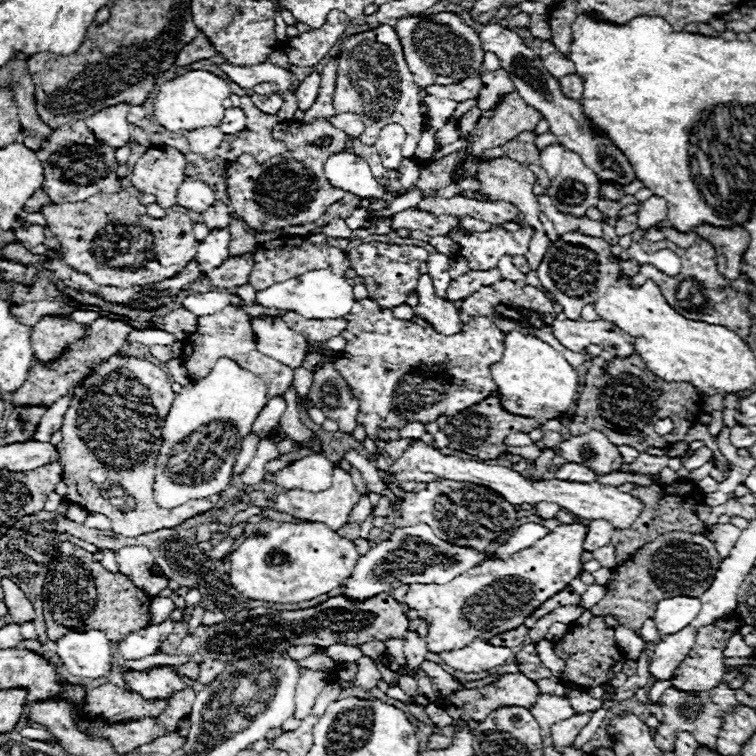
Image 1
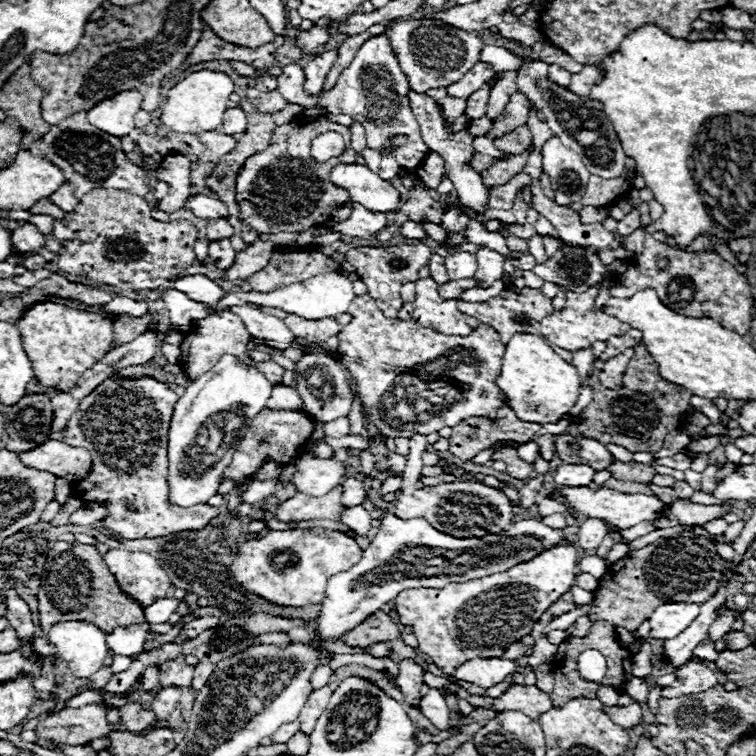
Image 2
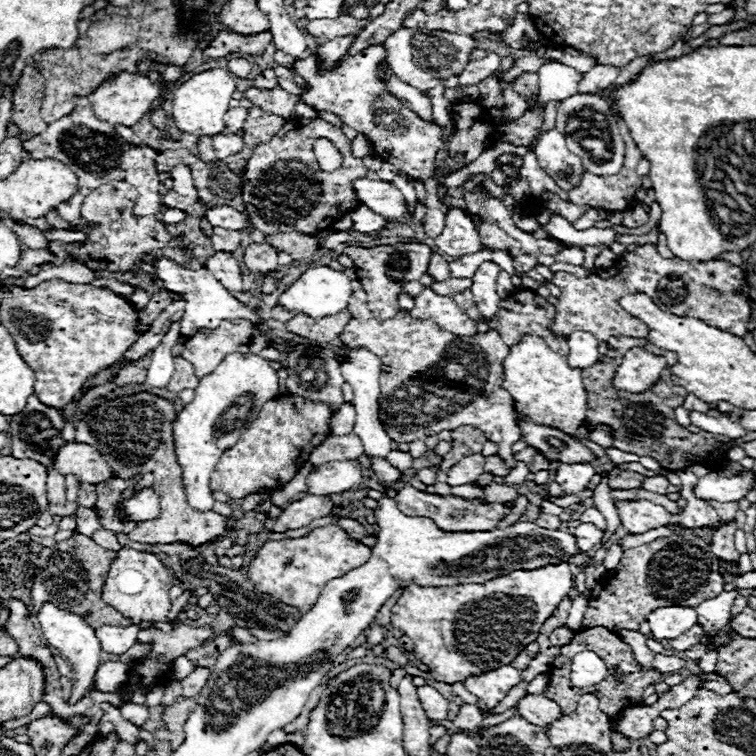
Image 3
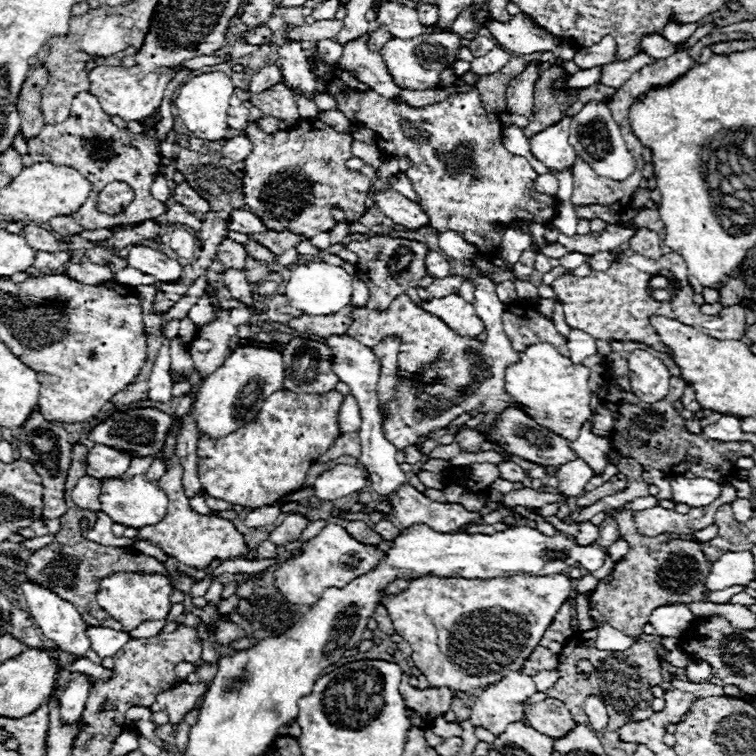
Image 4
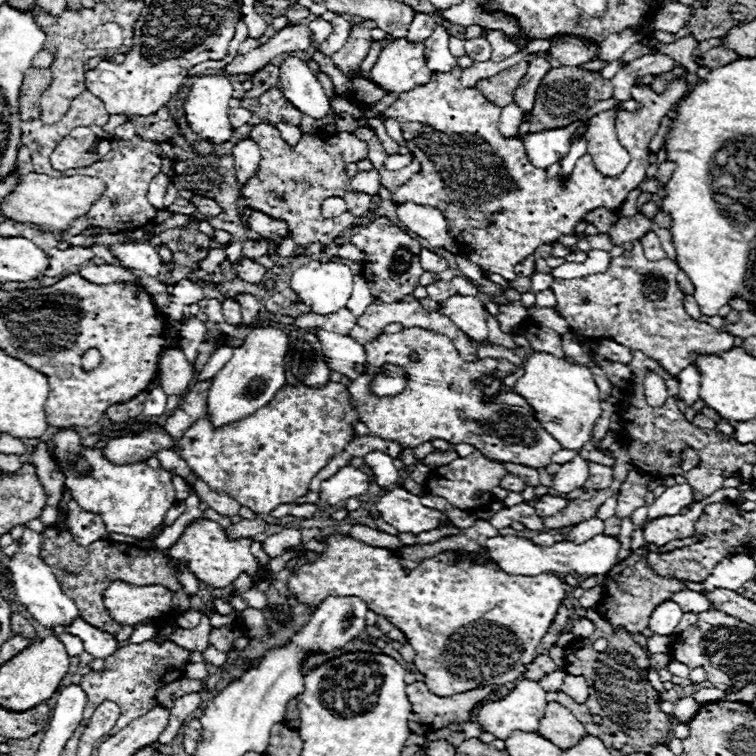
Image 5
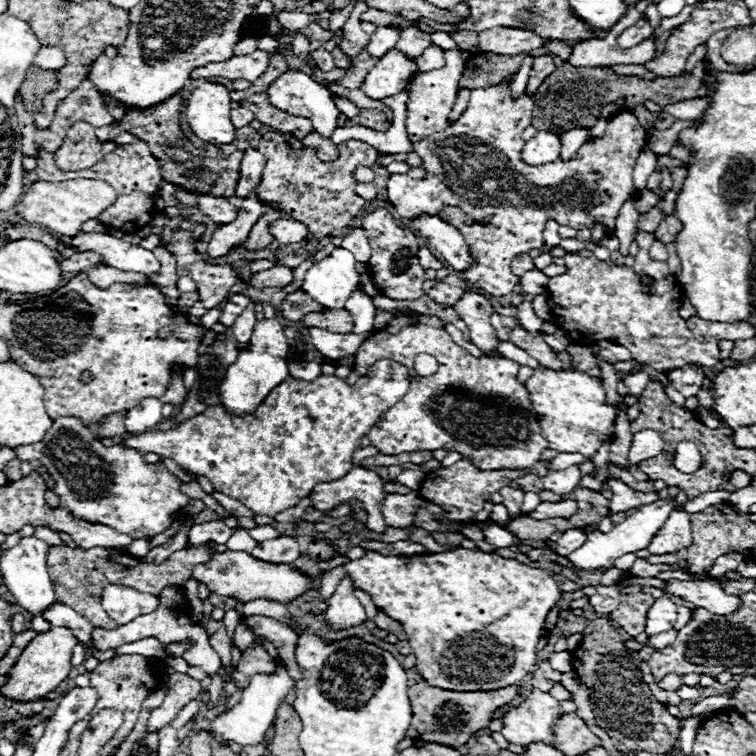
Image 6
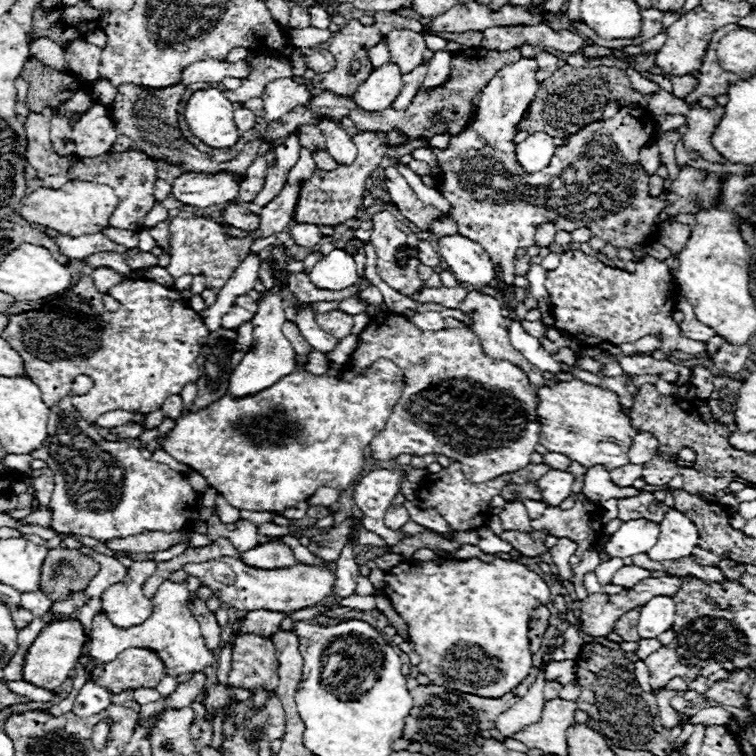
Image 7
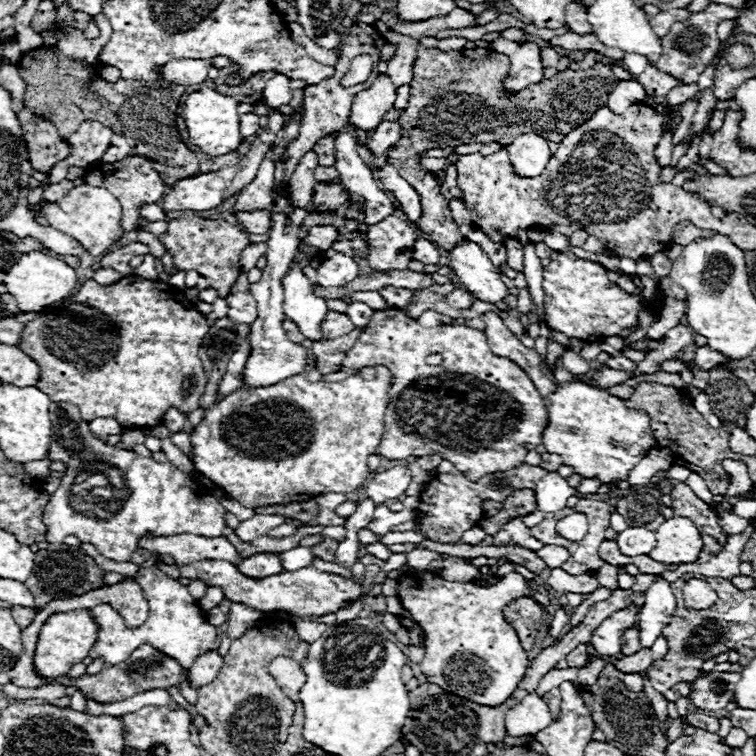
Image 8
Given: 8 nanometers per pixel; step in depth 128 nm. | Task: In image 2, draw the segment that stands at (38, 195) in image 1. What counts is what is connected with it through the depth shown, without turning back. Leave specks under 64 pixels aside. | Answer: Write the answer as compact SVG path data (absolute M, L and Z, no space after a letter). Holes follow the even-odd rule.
M48 198L34 204L34 208L30 208L30 214L46 214L46 216L52 216L54 220L60 220L64 216L64 212L58 206L54 206Z

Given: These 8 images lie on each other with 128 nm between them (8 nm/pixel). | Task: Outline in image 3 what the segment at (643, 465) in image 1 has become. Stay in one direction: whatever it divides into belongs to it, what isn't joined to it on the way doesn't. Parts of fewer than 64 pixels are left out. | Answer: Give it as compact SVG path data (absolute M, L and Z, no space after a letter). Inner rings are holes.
M612 468L608 472L608 486L610 486L610 490L632 490L632 488L640 488L642 482L644 482L644 476L636 474L636 472L618 470L618 468Z

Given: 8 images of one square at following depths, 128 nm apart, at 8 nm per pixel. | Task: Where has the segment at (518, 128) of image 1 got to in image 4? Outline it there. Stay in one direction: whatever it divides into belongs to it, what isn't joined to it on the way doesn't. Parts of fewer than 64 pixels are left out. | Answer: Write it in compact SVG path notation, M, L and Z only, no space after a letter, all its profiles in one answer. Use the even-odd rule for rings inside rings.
M540 60L528 64L528 68L518 74L506 90L506 110L510 114L530 116L534 110L534 84L540 76Z

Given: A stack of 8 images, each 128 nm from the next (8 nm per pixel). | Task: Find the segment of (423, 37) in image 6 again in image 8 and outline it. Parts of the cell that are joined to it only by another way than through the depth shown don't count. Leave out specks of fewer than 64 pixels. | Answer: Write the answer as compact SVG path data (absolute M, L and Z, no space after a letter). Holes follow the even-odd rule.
M394 32L384 34L386 42L392 42L398 46L396 56L388 62L388 78L396 88L410 84L412 80L412 62L416 56L416 46L420 44L418 40L410 40L408 36L394 36Z

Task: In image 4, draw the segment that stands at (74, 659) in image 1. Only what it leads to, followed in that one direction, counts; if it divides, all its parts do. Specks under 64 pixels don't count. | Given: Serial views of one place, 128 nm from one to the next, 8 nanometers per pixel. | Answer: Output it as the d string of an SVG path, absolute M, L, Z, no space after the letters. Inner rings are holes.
M28 580L22 584L22 594L24 594L24 600L28 604L30 616L36 620L36 626L42 630L42 634L46 638L54 640L60 650L64 650L68 654L76 654L76 656L82 656L90 650L90 640L86 636L86 624L82 622L78 610L68 600L62 600L52 590L48 590L40 584L32 584ZM80 674L78 678L70 680L70 684L60 692L60 720L62 724L74 724L80 720L84 704L88 700L90 684L86 680L86 674Z

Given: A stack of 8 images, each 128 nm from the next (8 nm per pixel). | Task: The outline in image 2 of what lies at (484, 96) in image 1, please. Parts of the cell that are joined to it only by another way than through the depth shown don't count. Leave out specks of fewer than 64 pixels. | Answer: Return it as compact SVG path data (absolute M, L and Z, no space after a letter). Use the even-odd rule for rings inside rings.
M504 72L504 74L502 74L502 80L500 80L500 82L496 84L496 88L490 92L490 100L488 100L488 108L486 108L486 116L488 116L490 120L496 120L496 118L502 114L508 98L510 98L510 94L518 90L518 86L516 86L516 76L518 76L516 72Z

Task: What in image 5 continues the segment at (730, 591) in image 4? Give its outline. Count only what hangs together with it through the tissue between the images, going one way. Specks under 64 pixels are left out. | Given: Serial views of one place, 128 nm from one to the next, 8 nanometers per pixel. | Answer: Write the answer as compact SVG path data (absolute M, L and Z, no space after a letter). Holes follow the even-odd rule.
M682 590L682 592L676 592L670 596L670 600L674 600L682 610L684 614L686 612L702 612L702 610L708 610L710 604L708 600L700 594L700 592L692 592L692 590Z

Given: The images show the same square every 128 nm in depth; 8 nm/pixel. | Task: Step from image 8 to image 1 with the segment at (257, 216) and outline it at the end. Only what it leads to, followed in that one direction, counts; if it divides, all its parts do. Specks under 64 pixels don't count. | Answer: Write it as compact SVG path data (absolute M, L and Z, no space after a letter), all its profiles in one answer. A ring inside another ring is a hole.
M150 148L134 166L132 186L144 194L154 194L156 202L168 210L176 206L176 190L184 182L186 158L176 148Z

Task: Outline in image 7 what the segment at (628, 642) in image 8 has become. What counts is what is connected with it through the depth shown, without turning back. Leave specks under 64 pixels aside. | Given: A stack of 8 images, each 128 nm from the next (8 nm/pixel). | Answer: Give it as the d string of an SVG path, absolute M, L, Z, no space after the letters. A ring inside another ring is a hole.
M634 608L634 610L626 612L626 614L614 624L614 632L616 632L624 642L638 642L638 640L640 640L638 630L636 630L638 616L640 616L640 608Z

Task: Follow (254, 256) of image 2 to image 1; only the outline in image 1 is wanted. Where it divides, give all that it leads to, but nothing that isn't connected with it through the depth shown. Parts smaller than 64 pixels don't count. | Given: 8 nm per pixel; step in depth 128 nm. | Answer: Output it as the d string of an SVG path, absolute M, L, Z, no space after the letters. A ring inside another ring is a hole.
M254 254L232 256L230 260L226 260L226 264L222 264L222 268L214 268L214 272L208 272L206 278L212 286L228 290L232 286L246 284L252 268L254 268Z

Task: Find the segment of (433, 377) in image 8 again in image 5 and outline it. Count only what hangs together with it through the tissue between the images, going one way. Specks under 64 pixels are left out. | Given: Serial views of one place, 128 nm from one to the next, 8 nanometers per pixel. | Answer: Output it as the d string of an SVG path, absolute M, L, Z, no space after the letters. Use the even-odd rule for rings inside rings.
M416 326L396 334L382 334L364 344L364 352L368 376L376 376L382 364L398 364L406 368L408 376L406 390L394 398L376 398L370 390L350 390L354 406L360 410L360 420L368 426L370 434L378 438L394 440L404 448L416 448L438 438L454 446L464 442L472 444L488 460L512 462L528 468L548 466L550 456L562 448L540 426L532 406L518 392L504 390L502 380L516 372L516 366L508 360L484 358L466 362L448 336ZM412 354L418 354L418 362L410 360ZM488 372L494 372L494 380L500 380L500 390L492 396L486 396L478 386L478 380Z

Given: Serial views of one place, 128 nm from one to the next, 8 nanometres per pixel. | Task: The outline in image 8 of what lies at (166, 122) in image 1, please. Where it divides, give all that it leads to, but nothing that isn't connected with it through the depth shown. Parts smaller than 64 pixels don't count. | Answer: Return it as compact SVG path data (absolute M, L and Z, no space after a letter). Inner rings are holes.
M202 88L198 92L192 92L184 100L184 122L188 128L188 138L192 144L200 146L200 150L208 156L222 156L234 152L242 144L240 136L240 114L238 114L238 102L230 96L218 94L212 88Z

